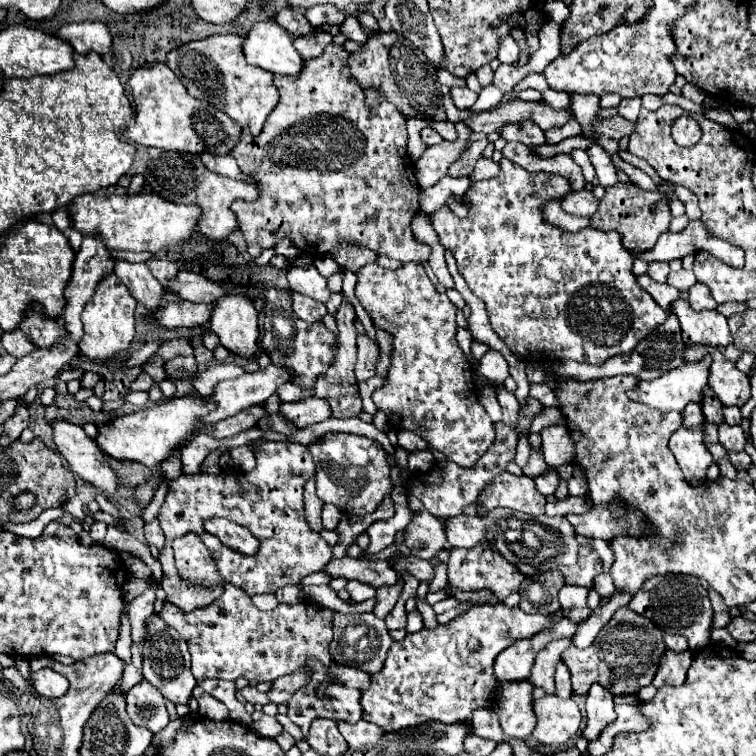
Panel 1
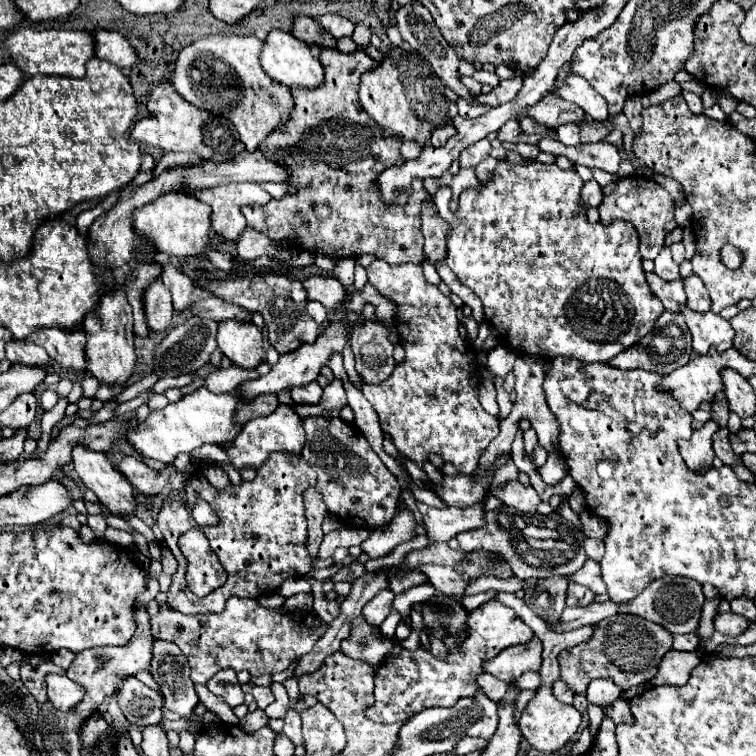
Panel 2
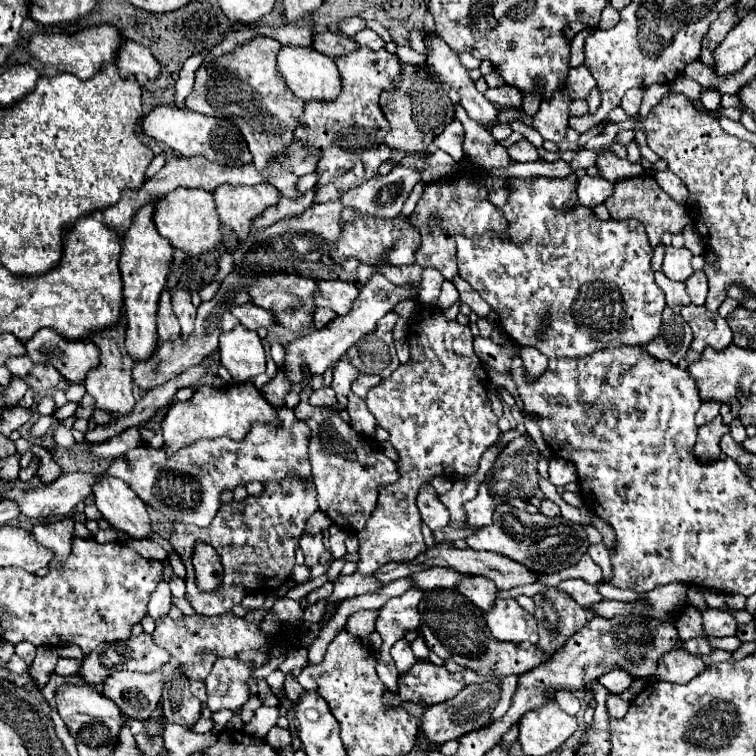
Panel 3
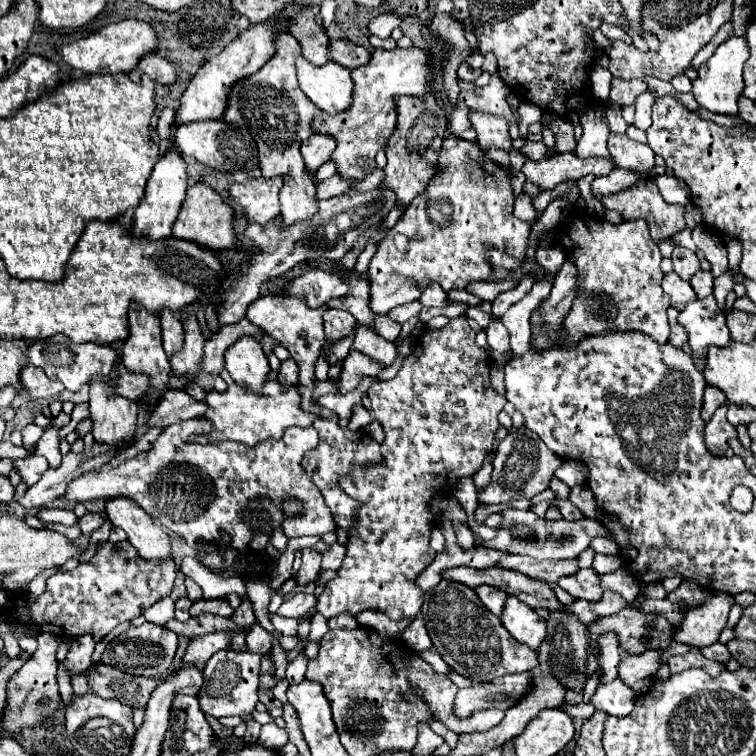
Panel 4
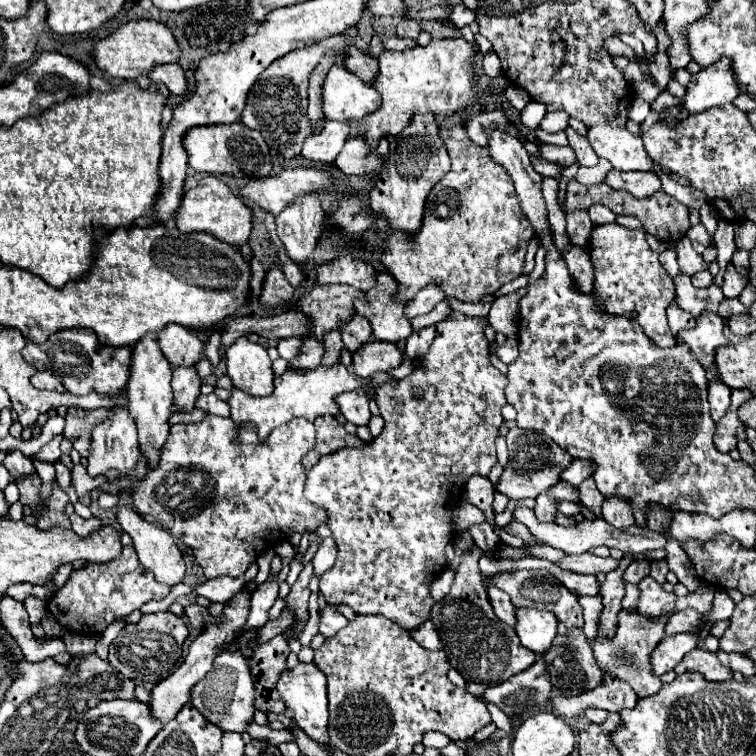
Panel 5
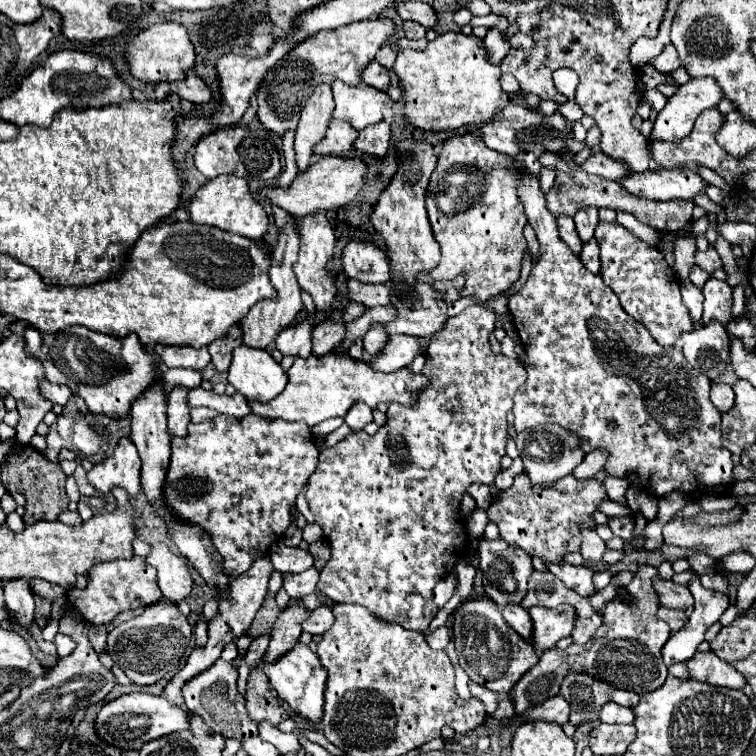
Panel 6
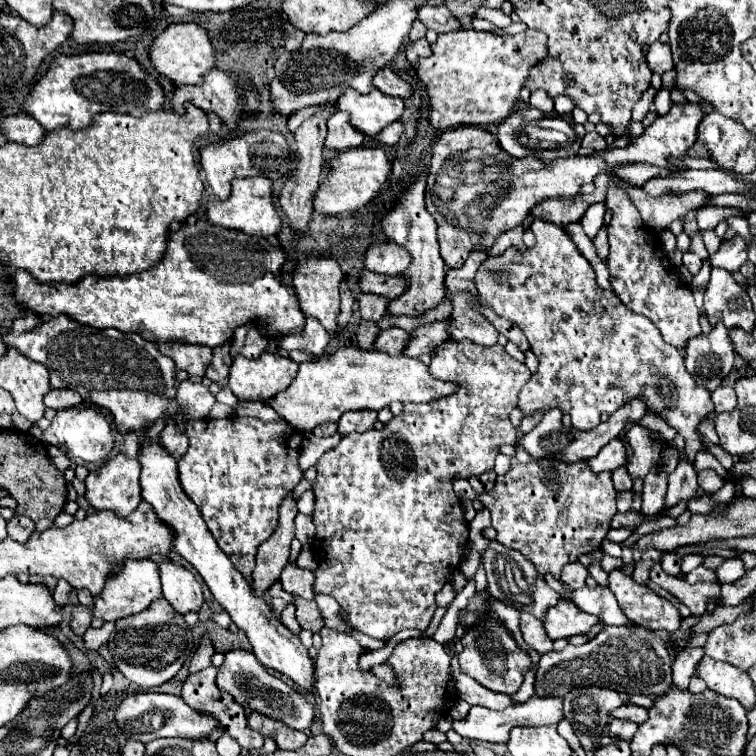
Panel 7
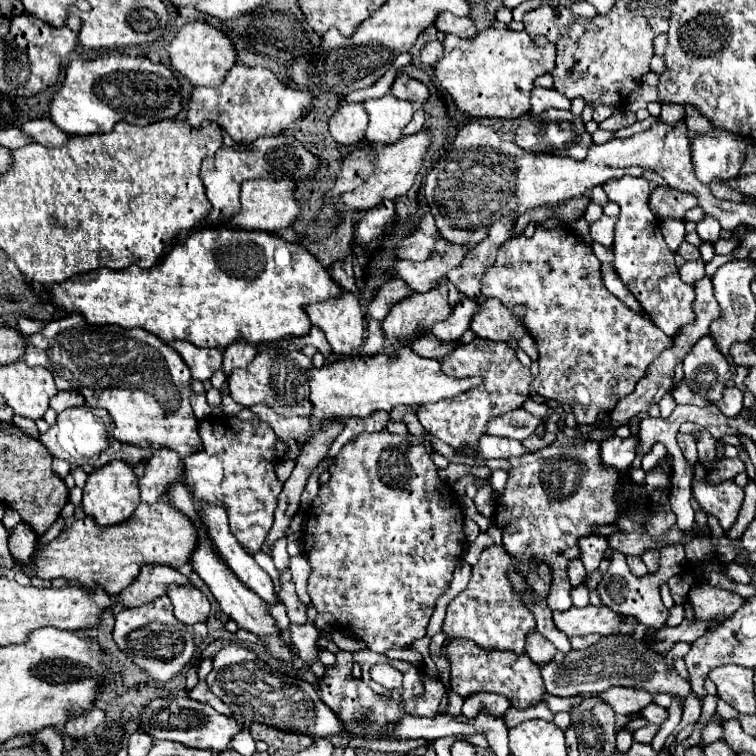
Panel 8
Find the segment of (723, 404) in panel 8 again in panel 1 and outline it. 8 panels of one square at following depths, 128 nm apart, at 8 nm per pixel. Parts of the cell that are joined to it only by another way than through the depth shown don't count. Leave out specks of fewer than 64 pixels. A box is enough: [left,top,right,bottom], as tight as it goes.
[682,402,704,428]

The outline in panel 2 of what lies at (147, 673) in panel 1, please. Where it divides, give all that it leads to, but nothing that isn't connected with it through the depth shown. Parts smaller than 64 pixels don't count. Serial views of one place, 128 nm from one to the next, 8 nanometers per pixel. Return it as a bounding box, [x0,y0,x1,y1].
[150,640,198,718]

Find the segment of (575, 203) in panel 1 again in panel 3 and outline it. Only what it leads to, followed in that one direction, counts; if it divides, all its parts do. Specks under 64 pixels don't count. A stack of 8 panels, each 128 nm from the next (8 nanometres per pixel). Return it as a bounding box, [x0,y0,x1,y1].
[578,176,614,208]

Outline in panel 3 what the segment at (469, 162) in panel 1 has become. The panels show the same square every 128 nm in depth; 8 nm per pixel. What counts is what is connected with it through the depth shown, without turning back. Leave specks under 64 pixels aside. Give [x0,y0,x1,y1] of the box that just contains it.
[454,104,512,168]

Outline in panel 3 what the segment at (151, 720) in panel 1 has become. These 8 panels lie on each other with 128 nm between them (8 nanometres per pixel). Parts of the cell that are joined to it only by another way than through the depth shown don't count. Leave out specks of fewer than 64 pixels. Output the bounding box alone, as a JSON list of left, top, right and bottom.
[102,670,164,720]

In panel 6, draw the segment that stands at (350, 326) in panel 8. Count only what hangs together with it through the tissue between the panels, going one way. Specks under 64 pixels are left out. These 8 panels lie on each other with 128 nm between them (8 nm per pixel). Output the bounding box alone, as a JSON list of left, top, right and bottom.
[294,212,338,312]

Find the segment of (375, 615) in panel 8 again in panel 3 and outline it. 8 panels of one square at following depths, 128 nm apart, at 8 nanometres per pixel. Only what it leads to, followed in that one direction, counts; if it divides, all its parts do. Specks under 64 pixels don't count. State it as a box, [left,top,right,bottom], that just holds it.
[326,308,498,610]

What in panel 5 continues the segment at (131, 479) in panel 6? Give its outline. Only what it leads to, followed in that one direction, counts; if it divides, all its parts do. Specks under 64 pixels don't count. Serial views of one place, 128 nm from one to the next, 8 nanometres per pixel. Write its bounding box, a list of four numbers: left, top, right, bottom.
[88,408,140,478]

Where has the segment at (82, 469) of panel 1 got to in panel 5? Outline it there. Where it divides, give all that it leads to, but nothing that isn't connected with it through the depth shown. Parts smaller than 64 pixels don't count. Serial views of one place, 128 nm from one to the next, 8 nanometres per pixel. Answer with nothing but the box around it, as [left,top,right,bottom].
[118,508,186,588]

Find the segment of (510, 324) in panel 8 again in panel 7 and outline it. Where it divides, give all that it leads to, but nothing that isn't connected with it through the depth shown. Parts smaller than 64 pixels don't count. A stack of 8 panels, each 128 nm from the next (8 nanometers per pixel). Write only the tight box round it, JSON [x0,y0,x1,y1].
[450,292,498,346]

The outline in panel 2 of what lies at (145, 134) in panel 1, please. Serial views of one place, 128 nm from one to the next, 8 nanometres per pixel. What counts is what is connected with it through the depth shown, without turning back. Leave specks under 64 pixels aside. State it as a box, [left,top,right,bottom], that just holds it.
[130,82,246,162]

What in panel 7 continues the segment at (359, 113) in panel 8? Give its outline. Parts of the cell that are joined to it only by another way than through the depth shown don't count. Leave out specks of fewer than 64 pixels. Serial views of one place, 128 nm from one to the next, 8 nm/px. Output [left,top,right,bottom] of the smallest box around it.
[326,112,364,150]

